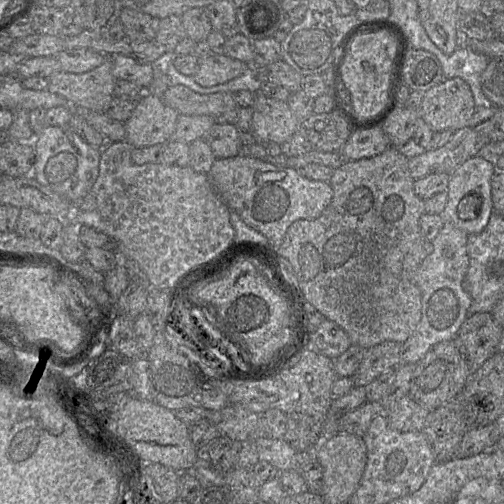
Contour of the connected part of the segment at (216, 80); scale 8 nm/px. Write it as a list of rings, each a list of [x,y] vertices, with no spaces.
[[[226,55],[200,57],[200,67],[194,80],[202,87],[225,84],[249,70],[249,65]]]

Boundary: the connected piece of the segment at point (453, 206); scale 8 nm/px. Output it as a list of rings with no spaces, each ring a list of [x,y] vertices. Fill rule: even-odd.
[[[478,155],[468,159],[452,172],[447,188],[447,203],[440,214],[444,224],[451,224],[467,235],[481,233],[494,212],[491,180],[497,171],[494,159],[487,155]]]

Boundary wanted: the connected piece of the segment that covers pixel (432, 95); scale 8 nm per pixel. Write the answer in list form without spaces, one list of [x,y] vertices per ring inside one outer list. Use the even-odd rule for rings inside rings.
[[[444,79],[423,93],[419,117],[433,132],[455,132],[468,124],[476,109],[473,94],[464,80]]]

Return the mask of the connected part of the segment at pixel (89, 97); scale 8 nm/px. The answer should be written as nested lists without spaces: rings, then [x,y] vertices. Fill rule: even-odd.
[[[107,58],[100,66],[85,73],[54,73],[48,78],[48,90],[80,107],[106,113],[114,99],[115,83],[112,59]]]

